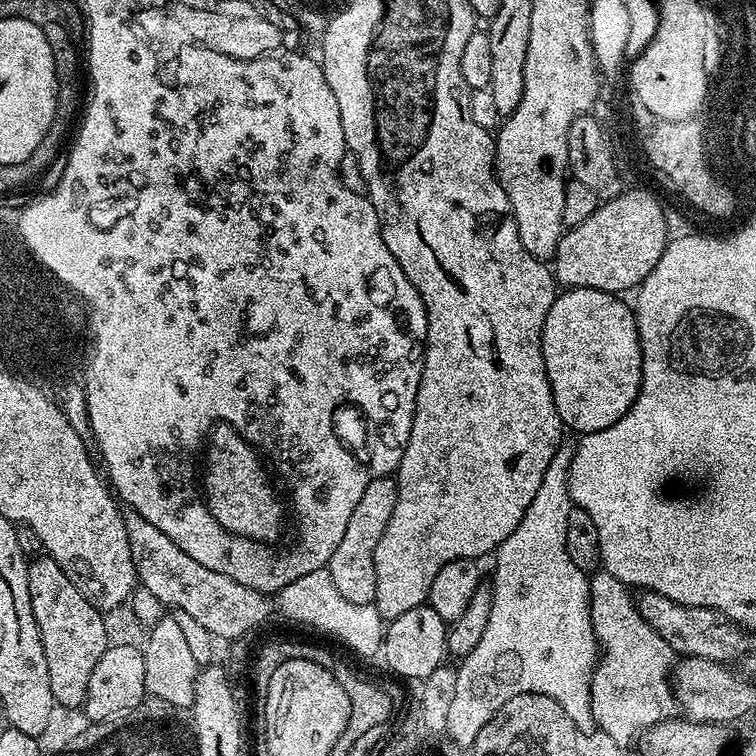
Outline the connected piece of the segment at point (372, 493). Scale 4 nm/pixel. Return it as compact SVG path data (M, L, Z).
M392 476L374 478L370 486L362 490L362 498L358 501L358 506L354 506L354 514L350 514L350 523L346 525L342 542L338 542L338 550L330 554L327 569L330 578L334 578L334 586L342 593L342 598L358 602L358 606L376 602L374 550L378 546L378 538L386 534L386 526L390 522L390 514L394 514L397 498L396 481Z

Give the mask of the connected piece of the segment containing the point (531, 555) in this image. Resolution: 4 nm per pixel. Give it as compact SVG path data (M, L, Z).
M561 443L518 530L494 553L496 569L490 577L494 606L490 606L486 631L456 668L450 711L457 740L472 740L476 729L495 719L498 710L518 694L546 694L570 714L576 728L593 727L592 676L601 651L592 625L589 577L570 562L566 550L566 518L574 507L568 479L575 453L571 443Z

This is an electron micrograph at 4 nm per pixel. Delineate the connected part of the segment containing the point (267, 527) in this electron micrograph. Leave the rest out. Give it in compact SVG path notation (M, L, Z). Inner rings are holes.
M236 440L236 448L208 448L208 499L204 502L210 514L230 534L245 536L251 540L259 540L268 546L280 536L280 527L284 524L284 508L276 497L274 484L264 484L264 472L260 472L260 464L256 464L256 456Z

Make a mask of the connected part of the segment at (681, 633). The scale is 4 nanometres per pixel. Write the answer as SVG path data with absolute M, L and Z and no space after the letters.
M644 590L639 595L636 605L642 618L646 618L646 622L650 622L650 626L654 626L654 630L658 630L666 638L666 642L670 642L677 657L728 664L739 656L744 658L749 655L748 647L752 644L751 638L748 637L751 636L749 629L740 627L726 614L713 608L682 606L657 592Z

